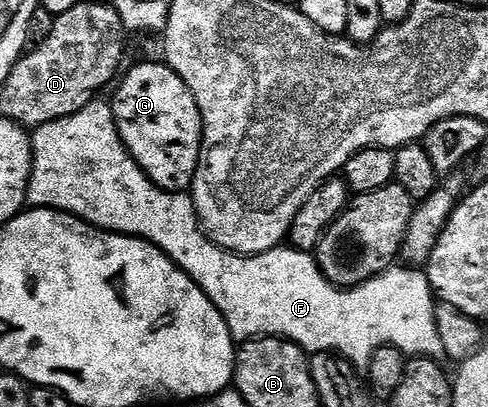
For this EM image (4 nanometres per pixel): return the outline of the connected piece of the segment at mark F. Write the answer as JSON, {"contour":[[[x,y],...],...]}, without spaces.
{"contour":[[[93,101],[81,108],[81,112],[73,112],[73,116],[34,127],[31,134],[31,179],[27,185],[27,202],[35,208],[74,214],[82,222],[88,222],[99,230],[143,238],[161,248],[161,252],[168,254],[198,284],[201,292],[213,300],[236,343],[249,342],[252,338],[287,338],[305,351],[342,354],[356,364],[368,362],[378,346],[396,346],[408,356],[436,360],[444,357],[441,336],[437,336],[437,299],[422,269],[392,268],[360,286],[340,288],[321,272],[314,253],[305,250],[276,248],[250,256],[222,250],[203,231],[190,193],[162,190],[148,180],[145,172],[123,146],[115,123],[115,113],[106,101]]]}

